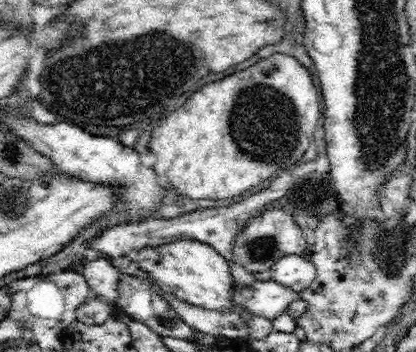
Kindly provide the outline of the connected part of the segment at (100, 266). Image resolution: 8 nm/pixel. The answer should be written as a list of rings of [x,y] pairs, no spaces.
[[[89,257],[85,262],[82,274],[92,292],[96,296],[102,297],[112,307],[112,310],[115,310],[118,281],[120,281],[121,275],[110,259]]]

